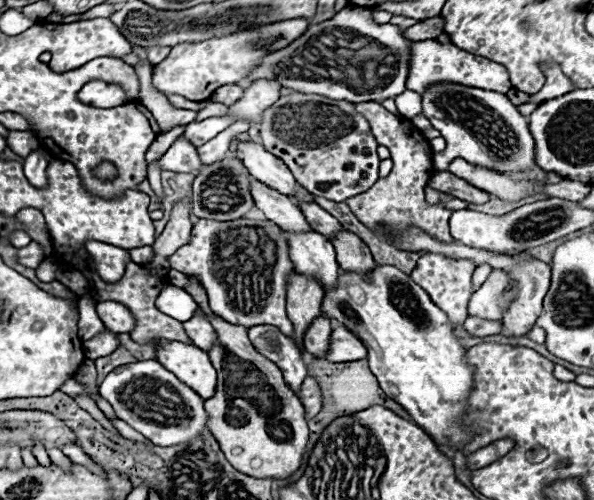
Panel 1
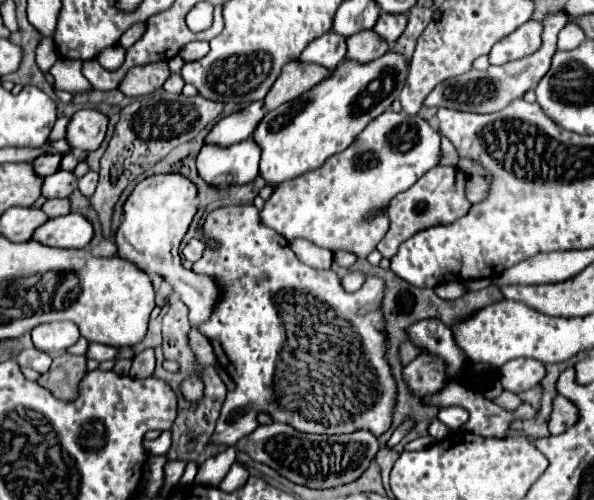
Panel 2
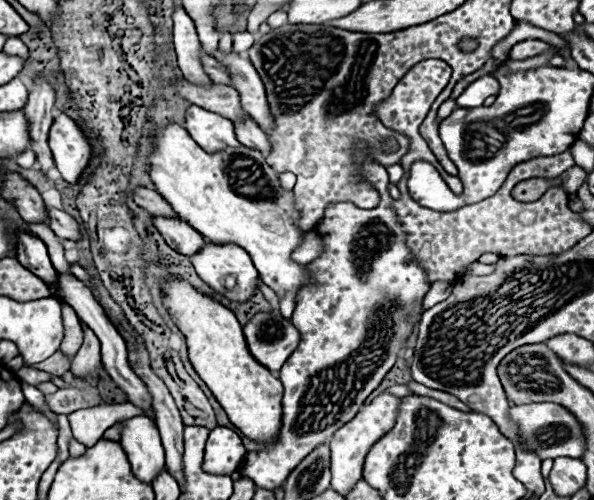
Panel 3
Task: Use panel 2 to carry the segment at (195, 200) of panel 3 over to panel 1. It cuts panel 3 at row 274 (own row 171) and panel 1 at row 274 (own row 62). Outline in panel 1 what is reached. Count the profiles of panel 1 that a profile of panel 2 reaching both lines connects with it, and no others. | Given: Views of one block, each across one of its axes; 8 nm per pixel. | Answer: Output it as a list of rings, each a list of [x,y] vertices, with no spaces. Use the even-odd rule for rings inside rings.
[[[378,264],[370,274],[366,274],[366,278],[356,272],[342,272],[338,276],[338,286],[324,292],[322,314],[338,320],[362,340],[368,350],[368,366],[378,378],[380,388],[398,404],[406,406],[414,422],[424,428],[438,444],[460,450],[470,440],[470,434],[460,426],[458,418],[462,416],[464,400],[472,390],[474,368],[464,362],[466,350],[458,344],[454,330],[448,324],[448,316],[432,304],[428,294],[416,282],[412,282],[408,274],[404,274],[396,266],[384,264]]]

